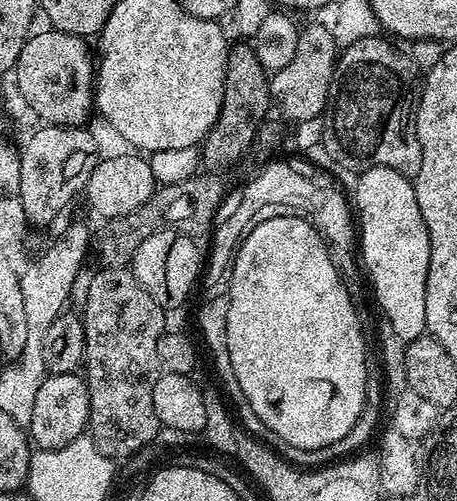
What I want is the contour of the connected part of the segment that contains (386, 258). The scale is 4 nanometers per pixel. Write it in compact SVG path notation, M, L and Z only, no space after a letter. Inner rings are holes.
M377 166L363 171L357 178L360 179L356 182L354 206L358 211L362 266L372 277L376 298L384 309L383 317L407 344L426 330L426 276L430 264L430 240L418 208L416 187L398 172Z

